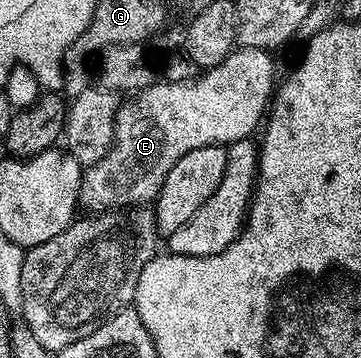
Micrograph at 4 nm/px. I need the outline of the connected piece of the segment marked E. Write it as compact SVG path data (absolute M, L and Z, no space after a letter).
M240 45L228 54L226 61L201 70L194 79L177 83L157 81L148 88L129 94L125 98L128 100L125 103L123 100L116 108L112 148L106 153L106 157L102 157L102 161L83 168L79 206L88 207L84 209L89 212L99 213L151 204L162 189L162 181L166 181L166 173L174 169L178 157L186 157L190 149L202 149L206 145L218 147L249 138L253 134L251 131L256 126L261 126L274 94L277 79L271 57L273 56L262 48Z

